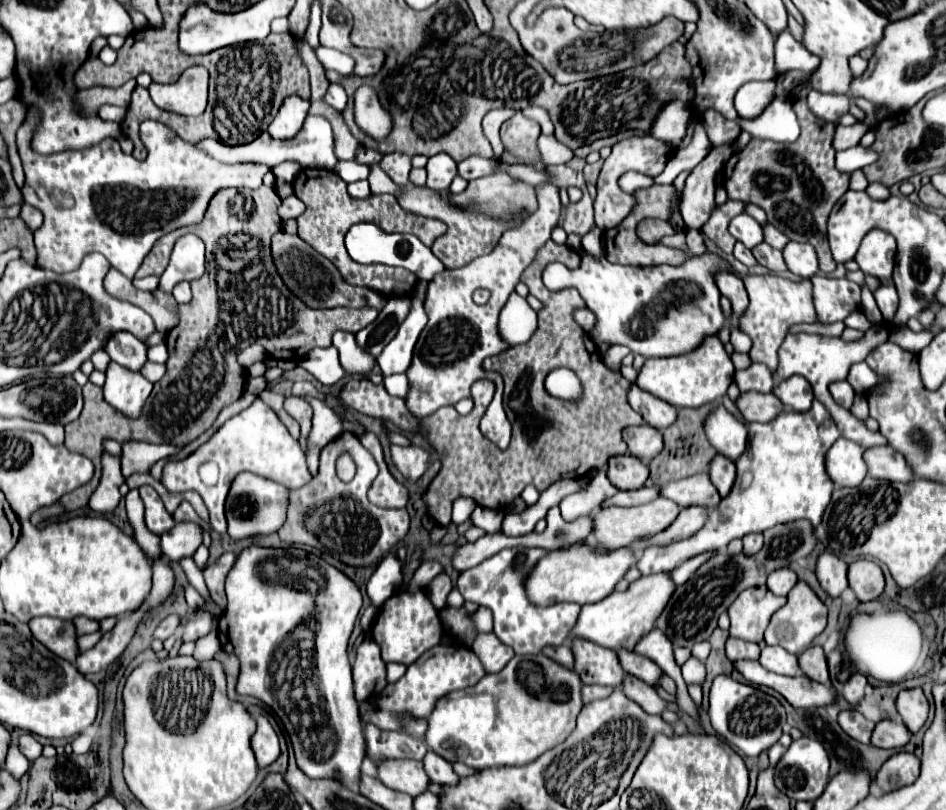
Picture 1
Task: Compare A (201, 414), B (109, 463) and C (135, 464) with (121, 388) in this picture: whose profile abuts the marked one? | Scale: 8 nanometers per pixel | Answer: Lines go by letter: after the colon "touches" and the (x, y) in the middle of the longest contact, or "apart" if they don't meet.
A: touches (121, 411)
B: apart
C: apart

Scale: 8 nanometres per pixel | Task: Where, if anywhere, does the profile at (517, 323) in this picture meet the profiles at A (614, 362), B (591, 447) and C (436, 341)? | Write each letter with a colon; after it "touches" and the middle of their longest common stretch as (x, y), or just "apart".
A: apart
B: touches (531, 336)
C: touches (498, 319)

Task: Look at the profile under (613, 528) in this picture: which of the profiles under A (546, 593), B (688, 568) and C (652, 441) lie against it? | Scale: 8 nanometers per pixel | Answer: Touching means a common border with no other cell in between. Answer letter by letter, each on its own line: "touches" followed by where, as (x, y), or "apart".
A: touches (614, 548)
B: apart
C: apart

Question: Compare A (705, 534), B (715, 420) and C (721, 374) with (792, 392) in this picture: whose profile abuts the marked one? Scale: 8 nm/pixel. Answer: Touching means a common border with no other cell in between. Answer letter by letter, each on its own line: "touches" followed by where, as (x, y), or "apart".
A: touches (800, 411)
B: apart
C: apart

